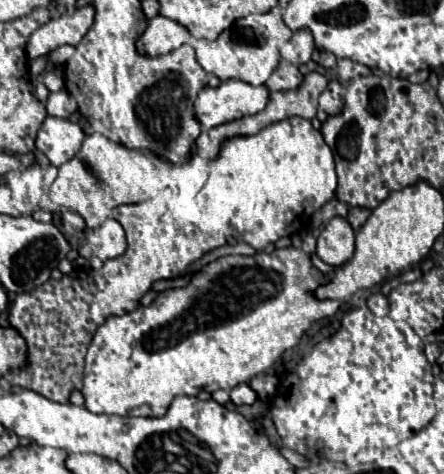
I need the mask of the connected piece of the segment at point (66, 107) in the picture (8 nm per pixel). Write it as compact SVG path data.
M56 91L56 93L50 93L48 101L46 101L46 111L48 115L52 117L60 117L60 119L68 119L74 111L76 111L76 101L74 97L68 93L68 91Z

